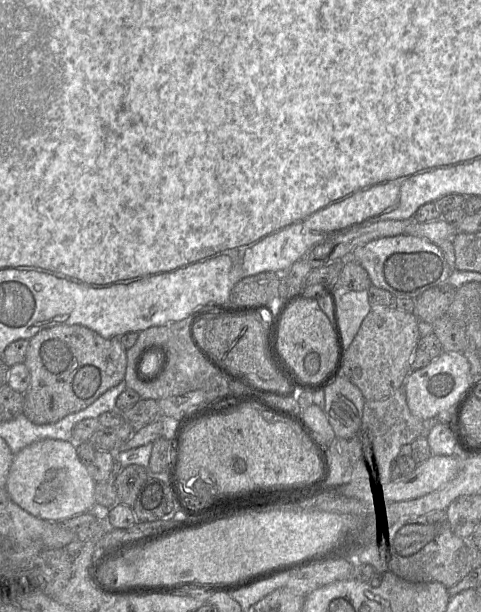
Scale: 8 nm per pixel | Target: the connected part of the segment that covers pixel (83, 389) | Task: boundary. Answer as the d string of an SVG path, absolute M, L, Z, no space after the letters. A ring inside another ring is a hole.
M79 324L56 325L39 331L29 339L24 363L30 373L30 384L23 394L23 414L35 424L48 424L85 409L107 390L124 381L127 354L119 337L106 339Z

